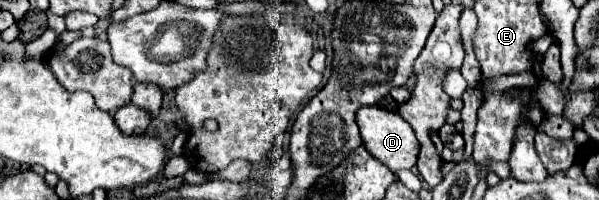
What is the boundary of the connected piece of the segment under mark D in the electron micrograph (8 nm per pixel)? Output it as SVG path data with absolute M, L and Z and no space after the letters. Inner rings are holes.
M362 106L356 112L356 122L360 128L360 136L364 142L364 148L382 164L386 164L392 172L398 172L402 168L412 168L418 158L418 140L412 130L412 126L396 112L382 110L378 106Z

